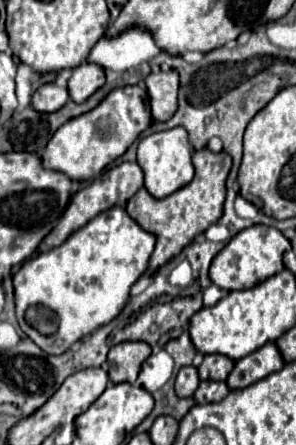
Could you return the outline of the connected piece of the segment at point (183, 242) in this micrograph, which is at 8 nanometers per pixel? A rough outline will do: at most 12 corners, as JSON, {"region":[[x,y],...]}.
{"region":[[192,156],[190,184],[166,198],[138,190],[126,212],[156,234],[148,272],[224,214],[232,158]]}

